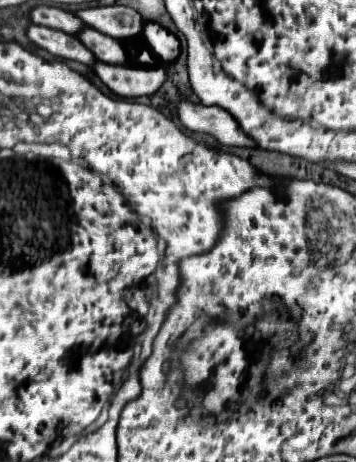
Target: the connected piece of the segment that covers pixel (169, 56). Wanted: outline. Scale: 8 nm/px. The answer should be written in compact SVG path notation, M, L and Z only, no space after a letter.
M147 22L145 24L145 30L143 30L149 46L155 50L155 54L165 62L165 64L171 64L177 56L179 56L179 40L175 34L171 34L169 30L161 28L159 24L153 24L153 22Z

